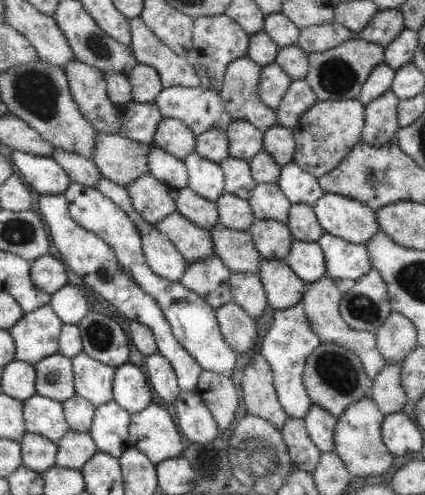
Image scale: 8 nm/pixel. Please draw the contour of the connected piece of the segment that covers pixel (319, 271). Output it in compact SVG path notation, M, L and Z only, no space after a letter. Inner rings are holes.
M296 239L286 262L307 284L328 275L327 259L319 242Z

